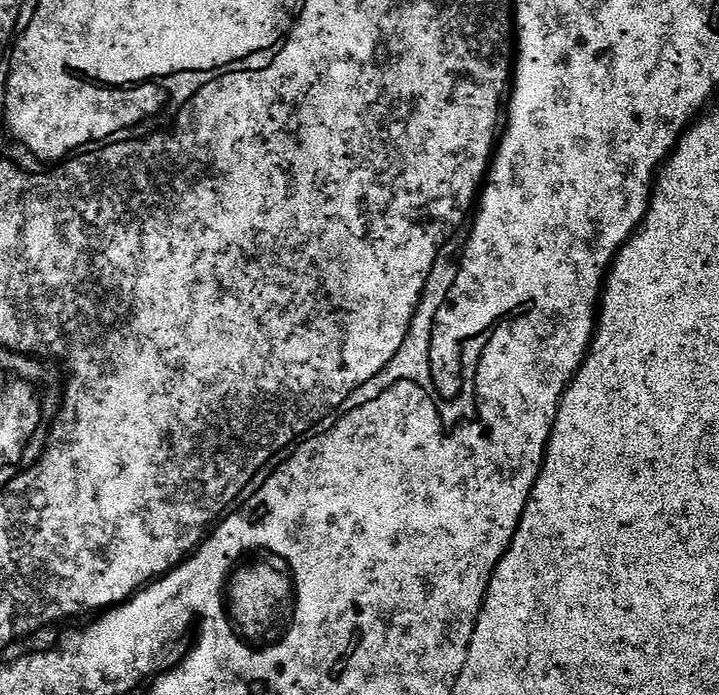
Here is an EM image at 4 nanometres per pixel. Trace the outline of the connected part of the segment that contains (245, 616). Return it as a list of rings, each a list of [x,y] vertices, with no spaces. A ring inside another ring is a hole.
[[[244,562],[233,571],[226,589],[226,607],[229,617],[238,629],[241,637],[249,642],[264,642],[276,627],[281,627],[280,619],[289,615],[290,609],[294,604],[294,589],[292,586],[291,575],[283,567],[272,564],[248,564]]]

